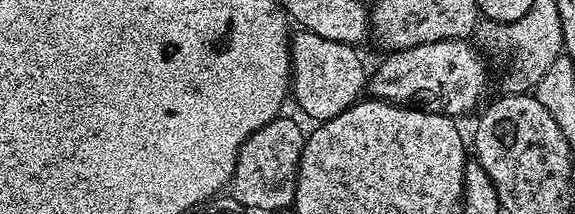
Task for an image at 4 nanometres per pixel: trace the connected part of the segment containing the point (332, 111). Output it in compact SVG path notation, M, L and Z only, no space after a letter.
M304 29L290 38L291 99L307 118L312 121L330 119L362 98L367 87L367 70L357 51L360 50L354 44L327 41L327 37Z

